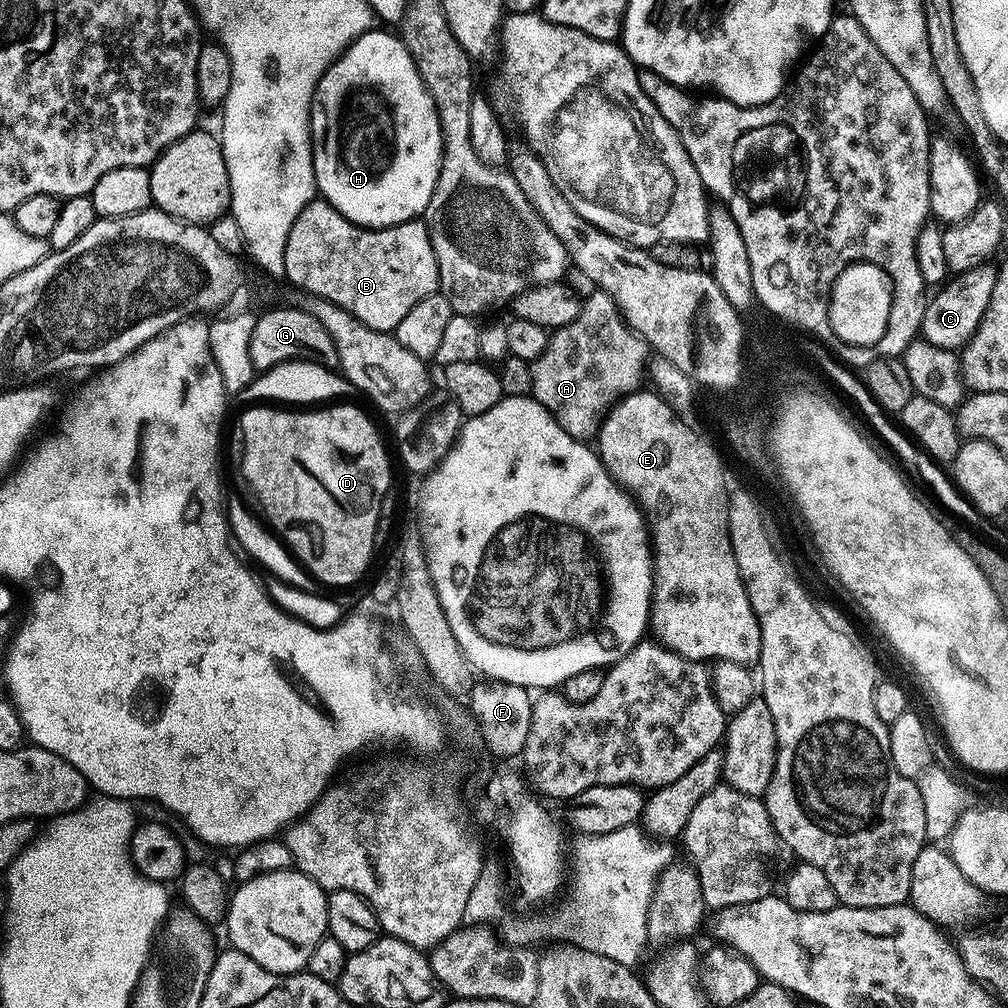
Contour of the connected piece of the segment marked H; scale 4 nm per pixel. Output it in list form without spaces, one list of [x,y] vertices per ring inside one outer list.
[[[369,30],[362,33],[324,71],[324,77],[320,81],[324,84],[324,104],[328,104],[328,144],[324,144],[324,148],[320,148],[320,160],[312,160],[312,165],[316,171],[316,187],[319,195],[329,204],[334,205],[350,223],[365,228],[391,228],[394,224],[423,217],[425,210],[428,209],[428,203],[434,194],[434,186],[438,182],[444,143],[434,98],[430,98],[408,47],[404,45],[403,39],[399,35],[391,36],[388,32],[376,31]]]

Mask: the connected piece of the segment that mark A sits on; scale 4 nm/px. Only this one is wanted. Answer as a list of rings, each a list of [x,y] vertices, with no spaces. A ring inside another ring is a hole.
[[[592,290],[592,293],[588,297],[583,297],[580,305],[580,312],[573,320],[562,325],[560,328],[555,329],[547,337],[547,344],[542,350],[539,357],[531,361],[530,364],[530,395],[533,400],[537,400],[544,409],[554,417],[555,420],[562,426],[562,430],[566,430],[566,434],[570,434],[575,440],[582,440],[585,442],[591,441],[599,433],[600,425],[604,422],[604,417],[611,412],[612,408],[615,407],[620,400],[623,400],[625,396],[629,396],[632,392],[641,391],[643,382],[646,380],[646,369],[650,364],[650,349],[645,344],[642,337],[637,336],[627,324],[624,323],[624,317],[620,315],[620,309],[616,307],[616,303],[606,295],[605,292],[599,290]]]

